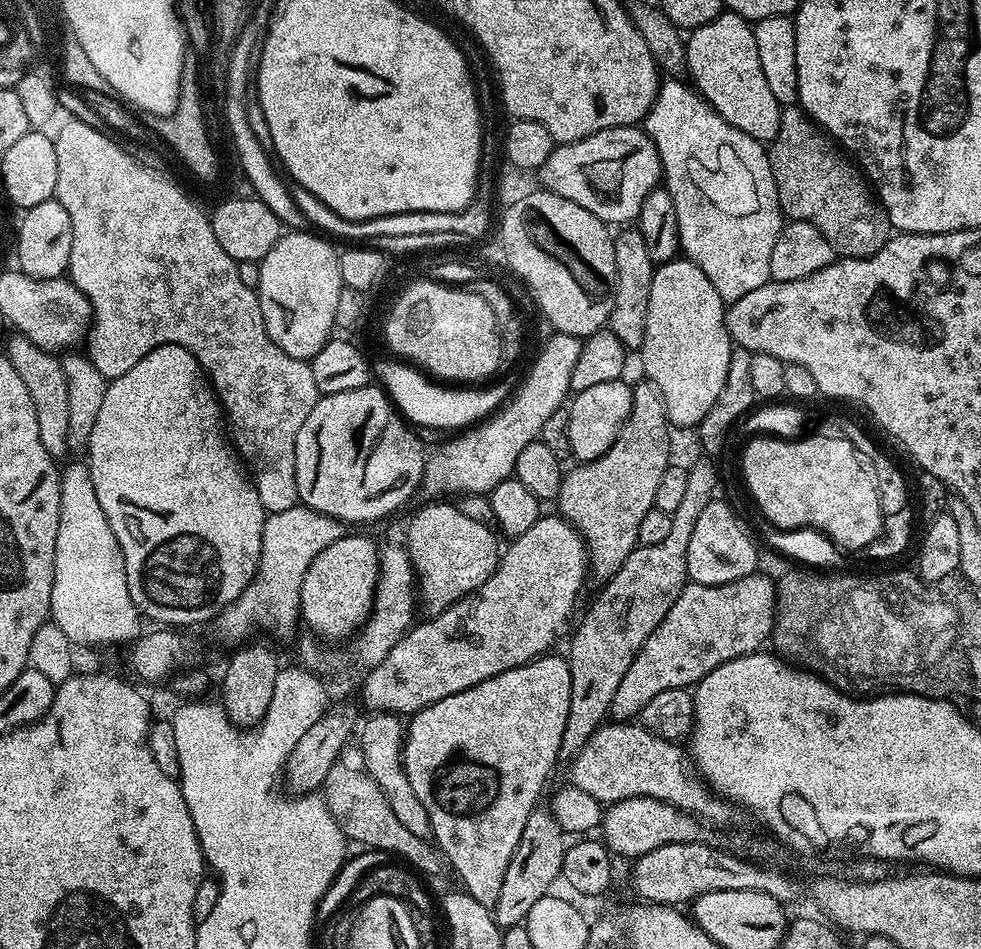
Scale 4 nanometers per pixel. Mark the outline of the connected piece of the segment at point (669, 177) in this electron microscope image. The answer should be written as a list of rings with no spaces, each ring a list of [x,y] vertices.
[[[668,78],[661,83],[658,94],[654,98],[654,106],[648,111],[648,115],[642,121],[642,128],[643,131],[647,132],[658,150],[663,187],[668,189],[670,198],[674,198],[674,211],[678,213],[680,252],[687,259],[695,262],[702,270],[702,274],[706,274],[706,278],[710,278],[710,282],[714,282],[714,290],[718,290],[718,294],[725,302],[734,302],[738,298],[750,294],[750,290],[758,290],[758,286],[769,283],[770,280],[770,253],[774,251],[774,242],[778,242],[778,234],[782,227],[782,213],[780,203],[778,202],[778,194],[776,193],[774,174],[768,161],[768,153],[765,145],[761,141],[755,140],[750,134],[746,134],[742,130],[738,130],[734,126],[727,124],[711,108],[708,101],[699,92],[694,90],[691,83],[685,82],[683,84],[684,82],[680,78]]]

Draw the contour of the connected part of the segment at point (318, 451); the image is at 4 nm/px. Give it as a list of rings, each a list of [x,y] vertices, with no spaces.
[[[380,386],[321,396],[314,410],[310,410],[302,430],[298,430],[298,442],[294,442],[294,474],[300,504],[316,510],[318,514],[340,520],[346,526],[372,524],[375,520],[386,519],[418,492],[424,478],[426,451],[411,430],[388,393]]]

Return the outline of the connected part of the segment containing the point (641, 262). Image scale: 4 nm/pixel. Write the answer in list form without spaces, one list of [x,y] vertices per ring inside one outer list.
[[[628,226],[615,233],[614,266],[616,289],[607,327],[612,329],[618,342],[622,342],[625,349],[639,350],[646,334],[646,309],[650,307],[650,282],[654,265],[650,258],[650,250],[646,250],[646,241],[635,227]]]

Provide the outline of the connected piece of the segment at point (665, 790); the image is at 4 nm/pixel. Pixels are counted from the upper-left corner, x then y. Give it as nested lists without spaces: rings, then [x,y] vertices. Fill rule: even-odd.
[[[605,722],[596,729],[595,734],[588,739],[578,755],[570,762],[570,768],[572,768],[571,787],[586,790],[586,794],[590,794],[590,798],[600,801],[604,806],[626,798],[638,798],[639,796],[654,798],[672,804],[676,808],[681,808],[683,812],[688,812],[696,819],[703,820],[709,825],[728,826],[724,824],[728,824],[732,820],[733,805],[717,796],[707,783],[697,775],[685,749],[683,752],[680,747],[679,743],[655,736],[639,722]]]

